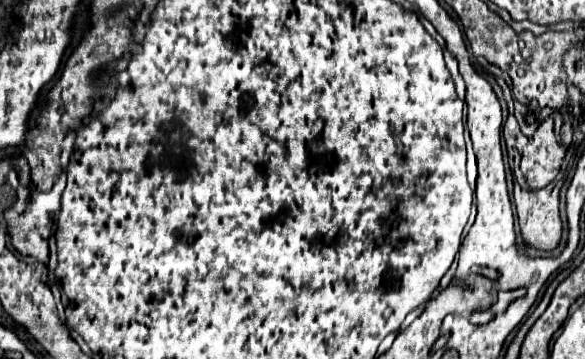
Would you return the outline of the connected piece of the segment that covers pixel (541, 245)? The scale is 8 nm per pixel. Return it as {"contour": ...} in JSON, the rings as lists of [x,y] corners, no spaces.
{"contour":[[[561,181],[552,191],[526,189],[514,185],[514,203],[520,219],[520,233],[526,247],[536,251],[554,251],[560,245],[562,221],[560,221]]]}

